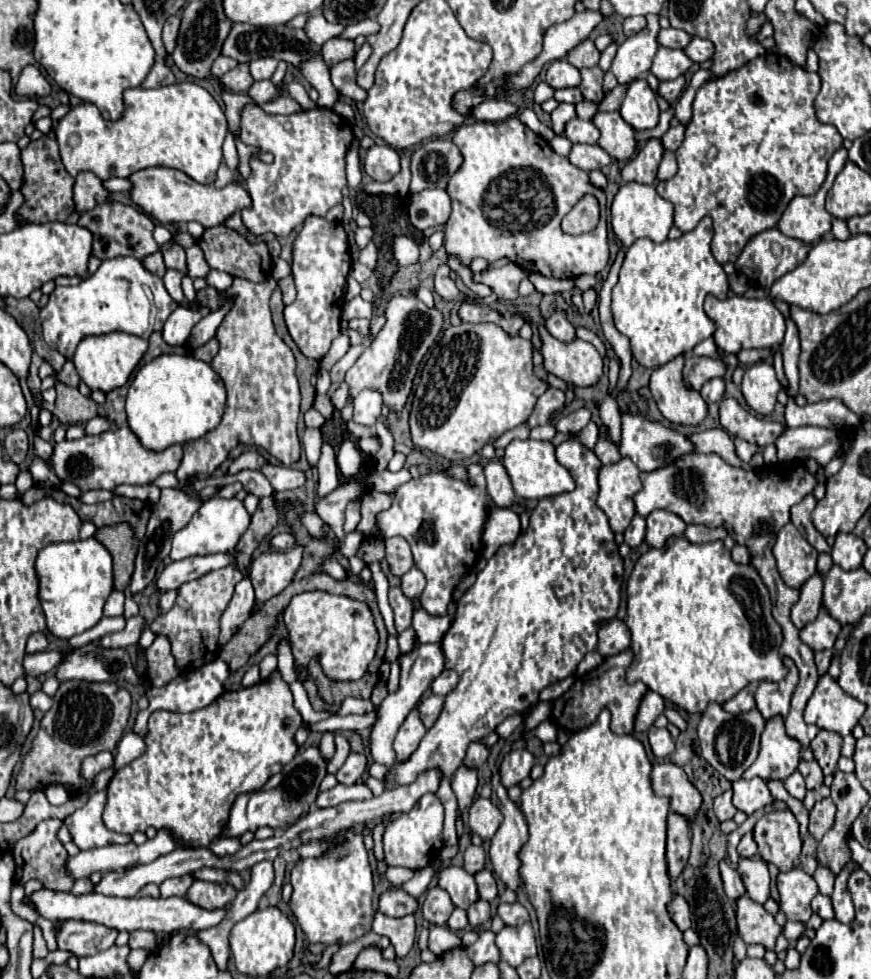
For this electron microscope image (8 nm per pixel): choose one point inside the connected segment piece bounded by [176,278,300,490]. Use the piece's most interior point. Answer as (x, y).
(257, 368)

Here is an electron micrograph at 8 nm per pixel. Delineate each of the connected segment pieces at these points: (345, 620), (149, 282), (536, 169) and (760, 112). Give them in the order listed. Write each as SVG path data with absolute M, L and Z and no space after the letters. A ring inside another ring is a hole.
M304 592L294 596L288 610L284 612L284 624L290 632L292 652L296 666L308 664L310 658L318 656L324 674L334 682L358 680L364 676L368 664L374 658L378 644L378 630L372 620L372 612L364 602L348 596L336 596L330 592ZM342 636L346 640L346 656L342 656Z
M118 256L104 260L100 268L78 286L56 286L50 300L40 308L44 340L56 348L64 358L72 358L80 340L88 336L100 336L108 332L126 332L140 338L148 338L152 332L162 330L166 318L176 310L178 302L166 292L162 278L148 272L140 260L130 256ZM132 328L146 330L132 330ZM146 332L146 334L136 334Z
M516 116L500 120L500 122L474 122L460 126L452 142L462 152L462 166L448 180L450 198L452 198L452 214L444 228L444 248L448 256L460 260L462 266L470 266L474 258L486 258L488 262L496 262L498 258L510 258L528 274L538 272L548 278L578 278L582 274L600 274L610 258L608 236L606 236L606 218L604 218L604 192L594 188L588 180L588 174L568 158L558 156L548 142L528 130ZM592 194L600 202L600 224L590 234L570 236L560 228L562 218L570 212L570 208L584 196Z
M766 52L738 70L710 78L698 88L692 102L694 114L686 126L686 138L676 150L678 174L666 182L658 182L656 190L664 200L674 204L674 226L682 232L694 230L704 216L712 216L712 254L720 264L736 262L752 236L778 224L782 212L794 196L810 196L818 192L826 180L828 160L842 148L844 140L834 126L818 124L818 118L814 116L814 96L818 94L818 88L820 76L816 72L806 72L776 52ZM754 94L762 96L764 104L754 104ZM710 146L718 148L714 158L708 158Z

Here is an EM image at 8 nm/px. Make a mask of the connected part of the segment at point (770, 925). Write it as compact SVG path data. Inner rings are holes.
M746 894L736 900L736 920L740 938L746 944L760 944L766 950L772 950L780 934L780 926L774 916L764 910L762 904L754 904Z

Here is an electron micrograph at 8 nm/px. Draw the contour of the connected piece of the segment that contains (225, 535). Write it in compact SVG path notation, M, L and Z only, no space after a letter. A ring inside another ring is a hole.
M212 496L202 504L202 508L192 516L192 520L174 534L170 558L182 560L182 558L190 558L190 556L210 556L210 554L218 554L218 552L228 552L238 544L238 540L246 532L248 524L250 524L250 514L246 512L246 508L240 500L236 500L236 498L226 500L220 496Z

